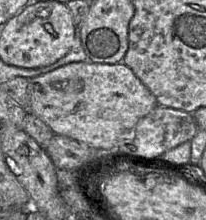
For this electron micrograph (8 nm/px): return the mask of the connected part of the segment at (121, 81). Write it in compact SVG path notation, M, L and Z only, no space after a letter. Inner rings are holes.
M73 62L46 74L29 79L30 104L28 112L39 117L53 131L98 149L116 151L116 143L133 129L138 121L158 106L155 96L127 67L118 64Z

